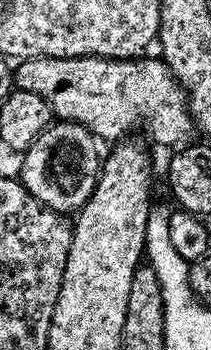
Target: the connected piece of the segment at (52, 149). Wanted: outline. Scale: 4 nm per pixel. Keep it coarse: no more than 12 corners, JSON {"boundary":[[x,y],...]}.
{"boundary":[[57,119],[23,153],[18,179],[75,214],[94,194],[98,137]]}

